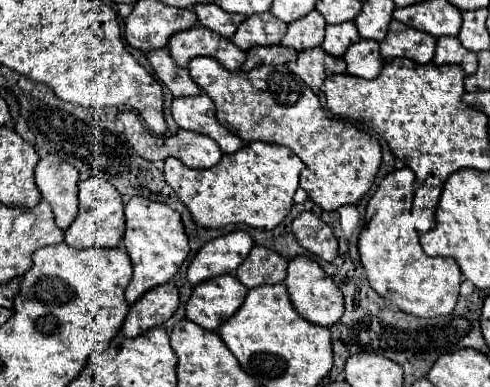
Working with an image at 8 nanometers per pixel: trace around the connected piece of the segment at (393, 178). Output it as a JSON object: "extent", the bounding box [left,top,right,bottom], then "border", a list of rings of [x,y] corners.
{"extent":[358,166,460,317],"border":[[[408,166],[395,169],[380,181],[376,193],[372,195],[372,199],[366,205],[366,227],[360,233],[358,251],[360,251],[360,261],[362,261],[366,275],[368,275],[370,287],[380,297],[396,303],[400,307],[400,311],[412,313],[416,317],[440,317],[440,315],[452,313],[456,307],[458,287],[460,287],[460,267],[454,259],[424,255],[424,251],[418,243],[418,231],[414,229],[414,225],[410,221],[410,207],[412,207],[414,199],[415,181],[414,172],[410,171]]]}

